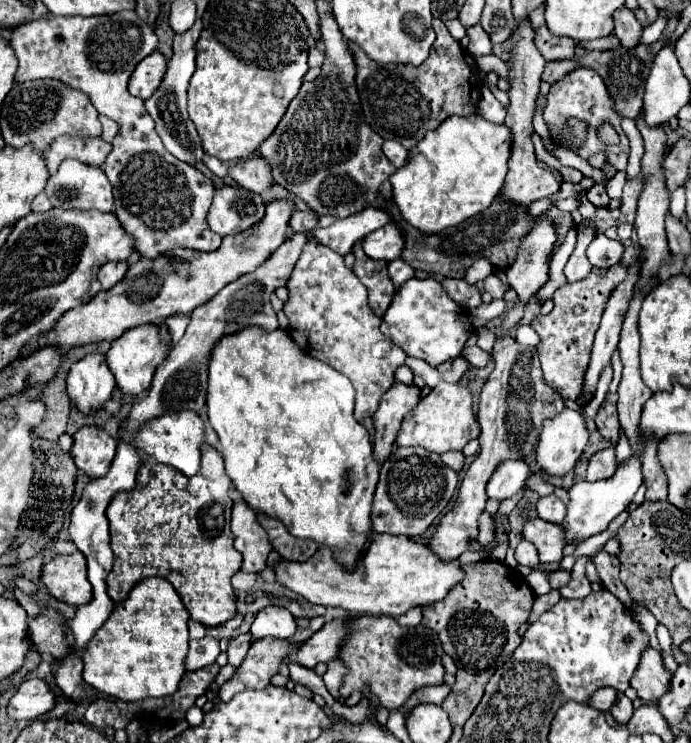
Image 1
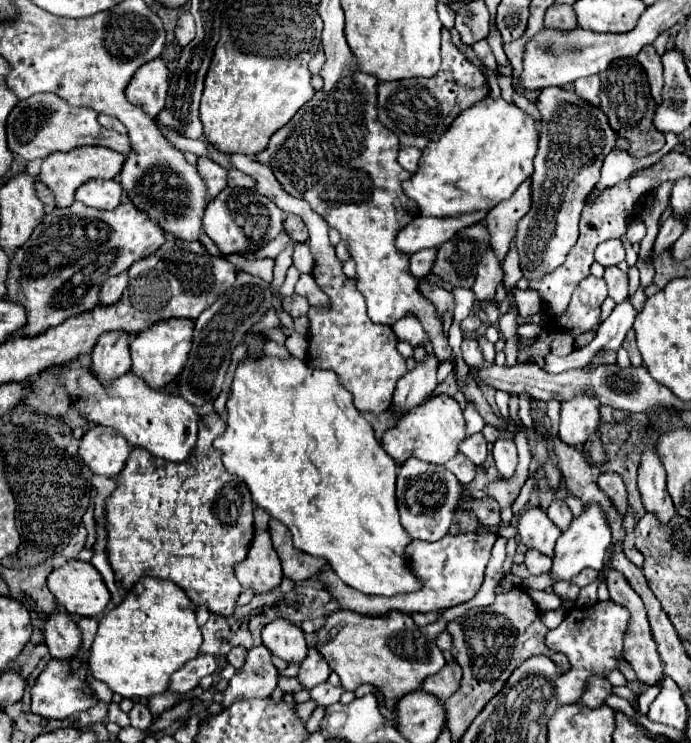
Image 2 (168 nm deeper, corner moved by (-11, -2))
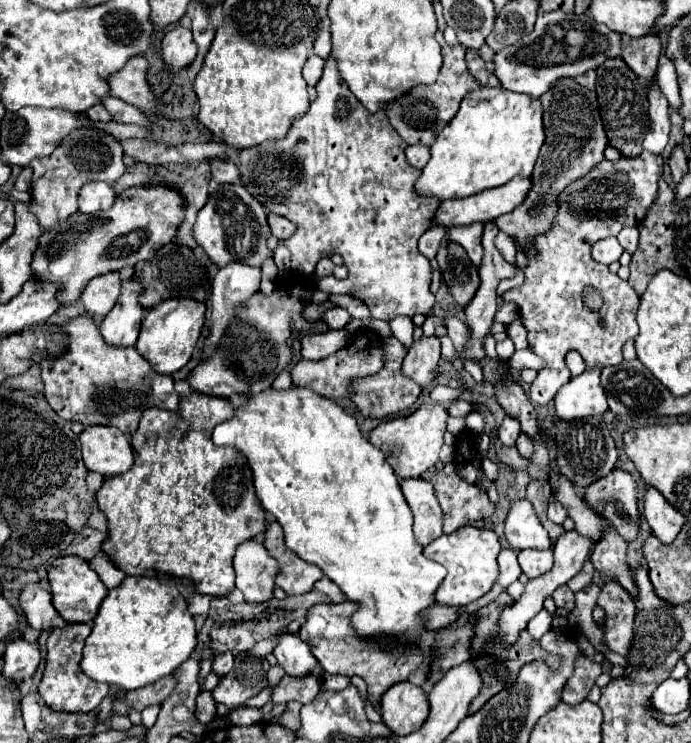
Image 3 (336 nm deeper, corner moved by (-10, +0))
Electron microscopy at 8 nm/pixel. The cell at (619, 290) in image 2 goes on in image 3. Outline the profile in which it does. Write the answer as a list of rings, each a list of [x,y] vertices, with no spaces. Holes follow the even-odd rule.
[[[643,151],[639,157],[633,159],[619,159],[617,163],[611,161],[601,161],[593,171],[589,171],[589,175],[585,175],[583,179],[575,181],[573,187],[567,187],[569,191],[565,191],[559,197],[559,215],[555,217],[555,229],[547,235],[539,235],[539,239],[535,239],[535,247],[539,249],[539,259],[537,261],[527,261],[527,269],[525,269],[525,281],[519,287],[513,287],[509,291],[503,293],[505,301],[513,301],[519,305],[519,313],[521,313],[521,321],[527,327],[527,337],[529,337],[529,349],[535,351],[539,357],[547,359],[547,367],[545,371],[539,371],[535,381],[529,387],[529,399],[535,405],[549,405],[555,397],[555,393],[569,381],[569,369],[563,363],[563,357],[575,349],[581,351],[587,369],[593,367],[611,367],[623,361],[621,355],[621,345],[627,339],[635,339],[637,335],[637,321],[635,321],[635,313],[639,307],[639,295],[633,291],[633,287],[621,279],[617,273],[611,273],[607,265],[595,263],[591,257],[591,245],[599,239],[617,235],[625,225],[633,227],[639,225],[645,219],[647,209],[651,207],[651,203],[655,201],[657,195],[657,185],[659,179],[663,177],[663,157],[661,155],[653,155],[649,151]],[[585,285],[593,285],[601,291],[603,295],[603,307],[599,311],[589,311],[583,303],[581,303],[581,291]],[[599,321],[605,321],[605,329],[599,327]]]

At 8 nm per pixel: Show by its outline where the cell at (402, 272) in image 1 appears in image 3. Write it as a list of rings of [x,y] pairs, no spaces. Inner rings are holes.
[[[429,227],[429,229],[423,233],[423,237],[419,239],[419,251],[421,251],[429,261],[437,257],[437,251],[439,251],[439,247],[441,247],[441,241],[443,241],[445,233],[447,233],[447,231],[445,231],[443,227]]]

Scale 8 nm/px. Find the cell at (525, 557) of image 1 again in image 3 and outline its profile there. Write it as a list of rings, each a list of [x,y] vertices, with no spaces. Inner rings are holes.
[[[523,549],[523,551],[519,551],[519,565],[521,565],[523,573],[529,577],[539,577],[539,575],[547,573],[551,569],[551,563],[553,563],[551,549],[545,549],[545,551]]]

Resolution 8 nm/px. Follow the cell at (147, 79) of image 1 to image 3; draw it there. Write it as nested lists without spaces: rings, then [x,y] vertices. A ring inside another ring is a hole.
[[[145,57],[131,59],[131,63],[127,63],[119,75],[111,77],[111,95],[145,113],[159,113],[157,97],[147,81],[147,71],[149,61]]]

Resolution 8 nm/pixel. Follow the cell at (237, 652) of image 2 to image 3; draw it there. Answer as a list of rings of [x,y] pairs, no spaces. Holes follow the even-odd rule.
[[[227,651],[227,653],[223,653],[223,655],[217,655],[215,661],[213,661],[213,671],[215,671],[217,675],[229,673],[231,667],[233,667],[233,655],[231,655],[231,651]]]

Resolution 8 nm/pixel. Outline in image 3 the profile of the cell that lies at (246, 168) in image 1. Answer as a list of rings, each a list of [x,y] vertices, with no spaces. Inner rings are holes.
[[[215,161],[211,163],[211,177],[217,183],[239,183],[239,167],[231,161]]]

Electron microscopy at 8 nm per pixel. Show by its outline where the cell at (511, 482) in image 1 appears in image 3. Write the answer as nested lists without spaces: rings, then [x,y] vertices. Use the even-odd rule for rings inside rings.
[[[505,417],[497,433],[499,433],[499,441],[505,447],[515,447],[515,439],[521,433],[521,427],[519,427],[519,423],[513,417]]]

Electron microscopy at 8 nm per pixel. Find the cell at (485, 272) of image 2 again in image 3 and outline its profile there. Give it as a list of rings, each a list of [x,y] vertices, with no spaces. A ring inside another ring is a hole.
[[[473,223],[471,227],[455,227],[455,229],[449,231],[449,239],[459,243],[477,267],[481,265],[481,257],[483,257],[481,235],[483,235],[483,225],[481,223]]]

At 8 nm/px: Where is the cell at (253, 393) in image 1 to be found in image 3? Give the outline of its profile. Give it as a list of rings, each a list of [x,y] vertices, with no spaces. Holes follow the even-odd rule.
[[[293,385],[289,389],[269,387],[263,393],[247,393],[247,401],[241,403],[239,407],[235,407],[235,415],[229,421],[219,423],[213,429],[213,443],[217,447],[233,447],[233,449],[237,449],[239,453],[245,455],[247,465],[251,467],[251,473],[253,473],[255,493],[257,493],[263,509],[269,511],[271,515],[275,515],[275,519],[281,523],[281,527],[285,531],[285,545],[291,551],[295,551],[303,561],[317,565],[331,581],[335,581],[339,585],[339,589],[347,595],[347,599],[359,603],[357,613],[351,617],[357,635],[361,635],[361,637],[375,637],[375,635],[387,633],[387,635],[399,637],[401,641],[411,641],[411,643],[419,643],[421,641],[423,621],[419,617],[419,611],[423,611],[423,609],[427,609],[429,605],[435,603],[433,593],[439,587],[439,583],[445,579],[445,569],[439,563],[423,557],[423,553],[421,553],[423,547],[413,537],[413,515],[411,515],[411,509],[407,507],[407,503],[403,499],[403,493],[401,493],[401,487],[399,487],[399,479],[393,473],[391,465],[387,463],[385,453],[381,449],[377,449],[361,433],[355,417],[347,415],[341,405],[337,405],[335,401],[331,401],[327,397],[321,397],[319,393],[315,393],[309,387],[297,387],[297,385]]]

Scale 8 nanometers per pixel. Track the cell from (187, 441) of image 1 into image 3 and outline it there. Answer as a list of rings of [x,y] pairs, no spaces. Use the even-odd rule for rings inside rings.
[[[77,315],[67,325],[67,335],[71,335],[71,343],[67,347],[67,355],[61,355],[59,359],[39,359],[41,377],[45,383],[45,399],[47,403],[57,411],[57,415],[65,421],[79,421],[85,427],[87,425],[113,425],[121,429],[125,435],[133,435],[141,413],[145,407],[157,407],[171,413],[179,411],[179,395],[173,389],[173,379],[167,375],[159,375],[157,371],[151,371],[151,365],[133,349],[113,349],[103,343],[103,337],[99,335],[99,329],[89,315]]]

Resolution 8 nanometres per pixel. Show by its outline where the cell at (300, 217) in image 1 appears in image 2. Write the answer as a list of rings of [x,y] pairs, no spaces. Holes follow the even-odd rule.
[[[286,215],[284,231],[286,231],[286,235],[290,235],[290,239],[294,239],[298,243],[308,239],[308,229],[306,229],[304,221],[298,215]]]

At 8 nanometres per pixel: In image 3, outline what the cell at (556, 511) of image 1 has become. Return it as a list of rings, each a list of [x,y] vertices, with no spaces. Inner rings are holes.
[[[551,501],[551,503],[549,503],[547,517],[549,517],[553,523],[557,523],[557,525],[563,525],[563,521],[567,519],[567,511],[565,511],[565,507],[563,507],[561,503],[555,503],[555,501]]]

